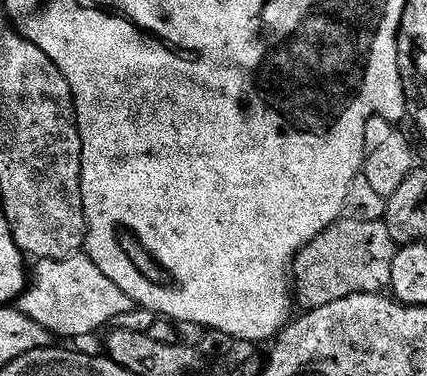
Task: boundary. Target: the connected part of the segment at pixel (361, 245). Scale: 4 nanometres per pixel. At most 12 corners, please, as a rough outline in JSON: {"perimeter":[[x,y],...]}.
{"perimeter":[[337,220],[297,254],[295,303],[383,293],[383,220]]}

